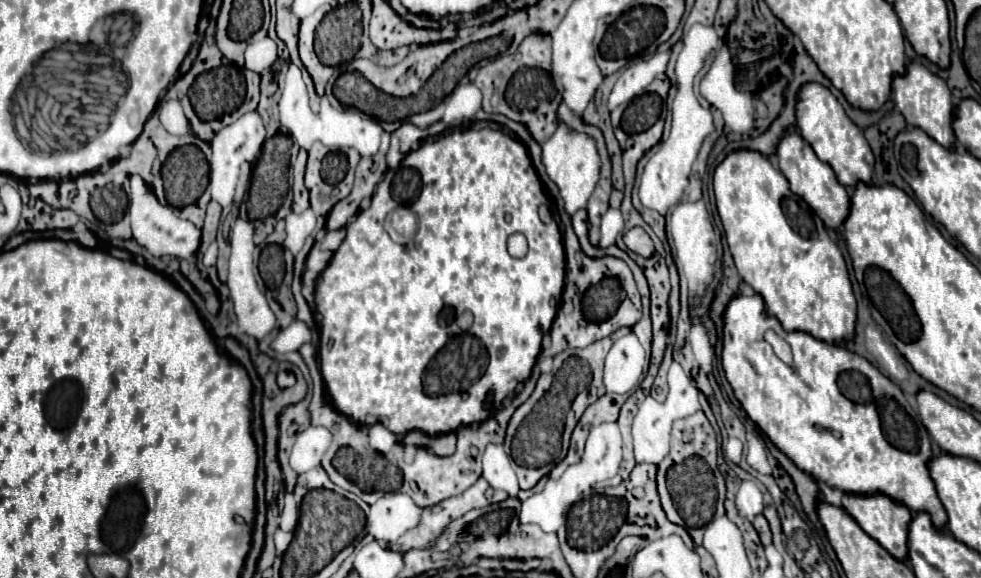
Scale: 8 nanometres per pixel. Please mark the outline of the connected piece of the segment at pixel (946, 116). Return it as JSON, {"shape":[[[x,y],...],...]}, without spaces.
{"shape":[[[913,63],[907,67],[905,75],[897,75],[893,79],[893,101],[909,125],[923,129],[931,139],[935,139],[945,149],[955,147],[955,133],[951,133],[951,113],[955,113],[951,91],[947,83],[935,73],[931,73],[925,65]]]}

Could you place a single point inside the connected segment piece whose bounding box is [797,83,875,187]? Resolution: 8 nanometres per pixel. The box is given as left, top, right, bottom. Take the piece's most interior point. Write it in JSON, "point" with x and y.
{"point":[836,140]}

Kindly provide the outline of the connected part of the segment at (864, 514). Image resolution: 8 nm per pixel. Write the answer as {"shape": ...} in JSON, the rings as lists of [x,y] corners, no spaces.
{"shape":[[[843,495],[843,509],[855,519],[855,523],[873,537],[883,549],[887,549],[895,559],[907,561],[907,521],[911,521],[911,511],[905,505],[891,501],[885,495],[859,497],[859,495]]]}

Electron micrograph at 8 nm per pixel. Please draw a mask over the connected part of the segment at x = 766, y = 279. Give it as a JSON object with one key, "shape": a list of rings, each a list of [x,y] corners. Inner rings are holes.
{"shape":[[[737,151],[715,169],[713,177],[717,211],[725,229],[725,237],[735,259],[739,277],[755,289],[765,301],[769,315],[777,317],[787,331],[811,333],[819,341],[843,345],[855,337],[857,301],[853,295],[851,279],[839,247],[827,235],[823,221],[809,209],[809,205],[791,193],[787,179],[773,163],[757,151]]]}

